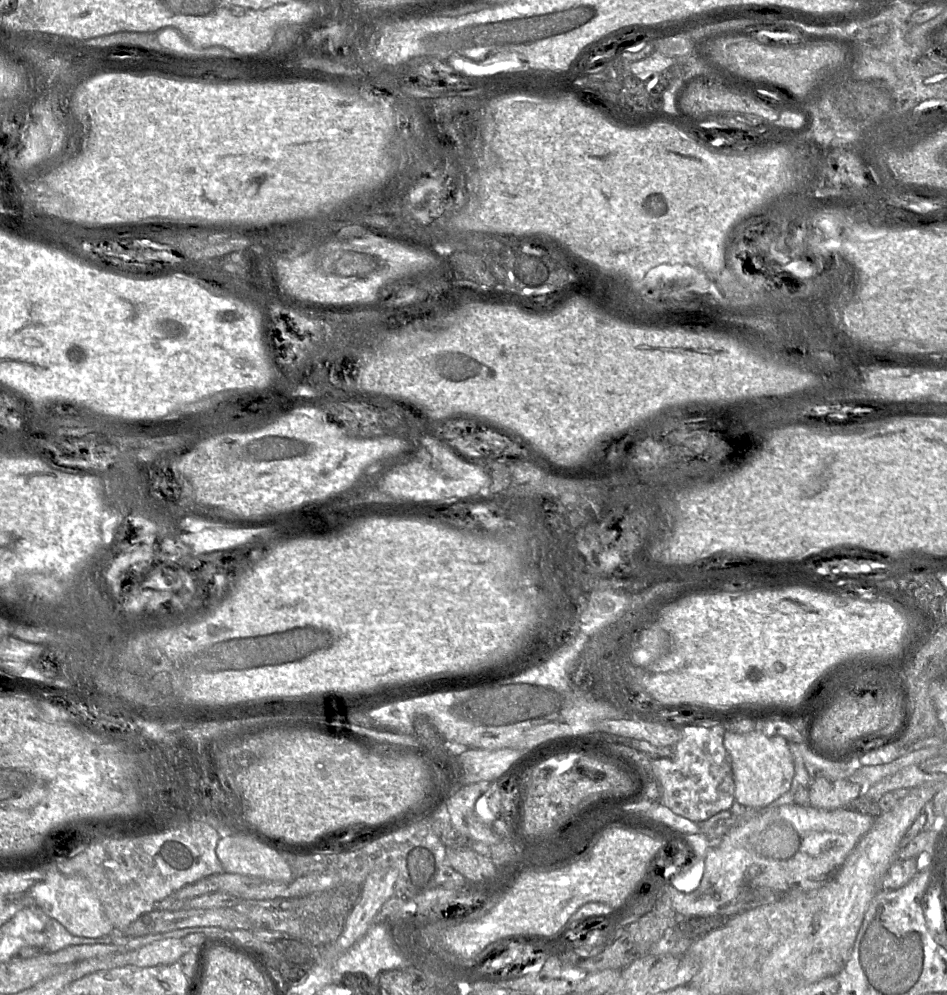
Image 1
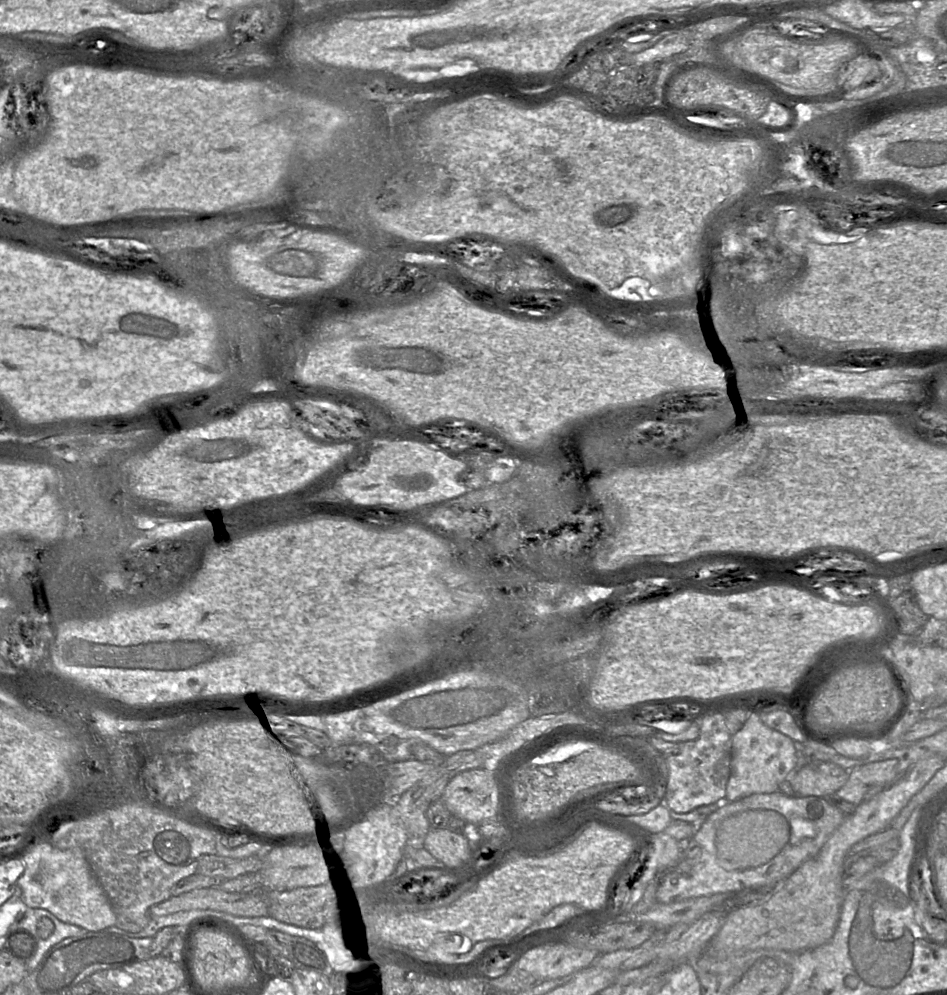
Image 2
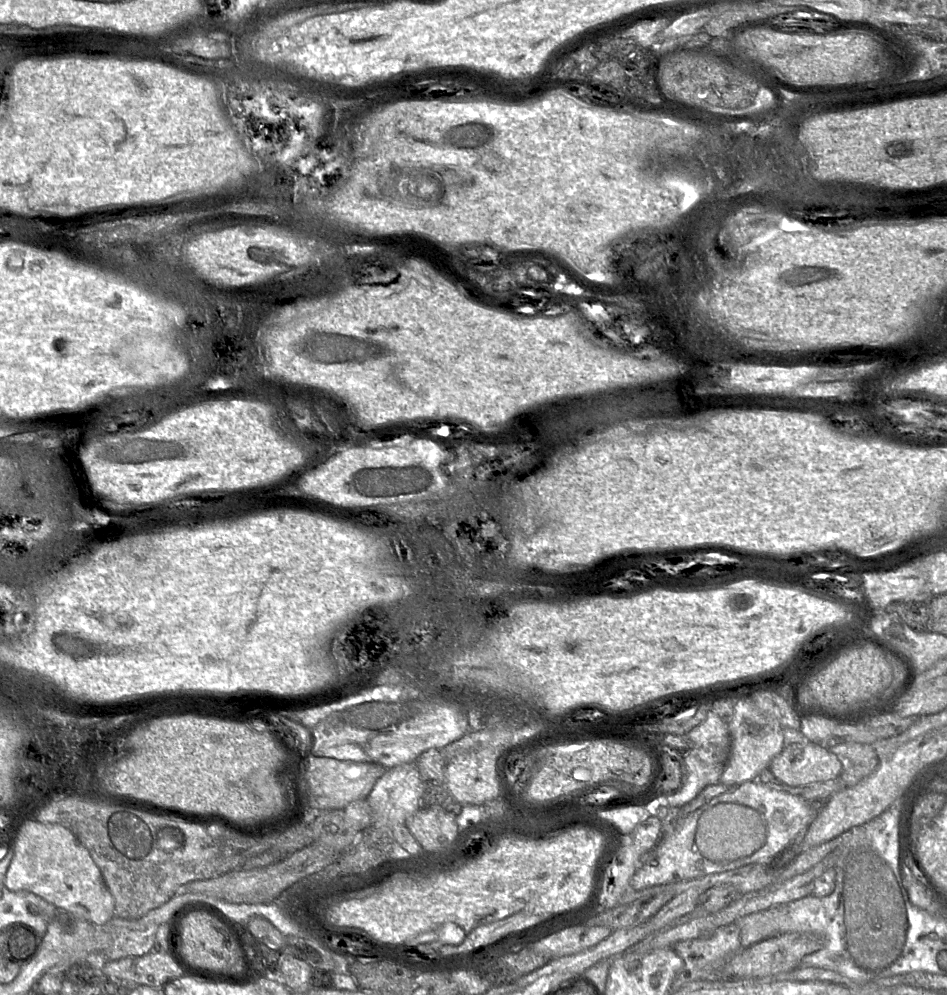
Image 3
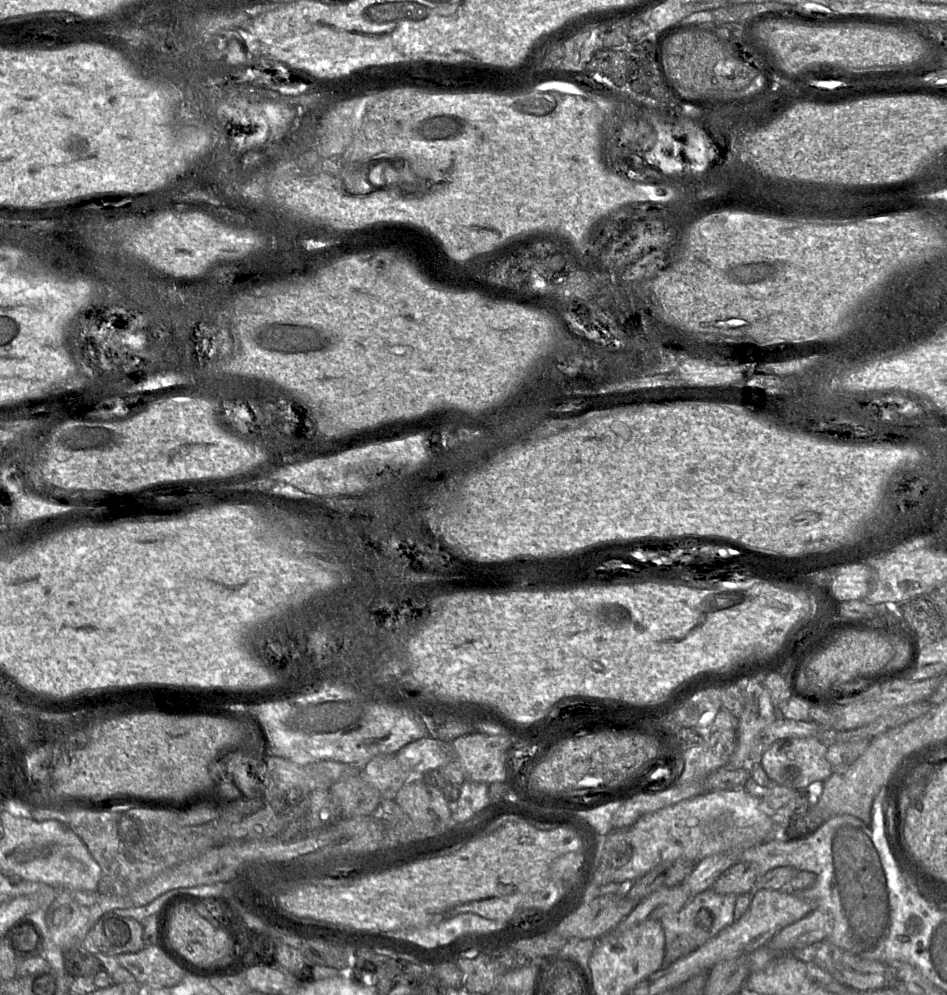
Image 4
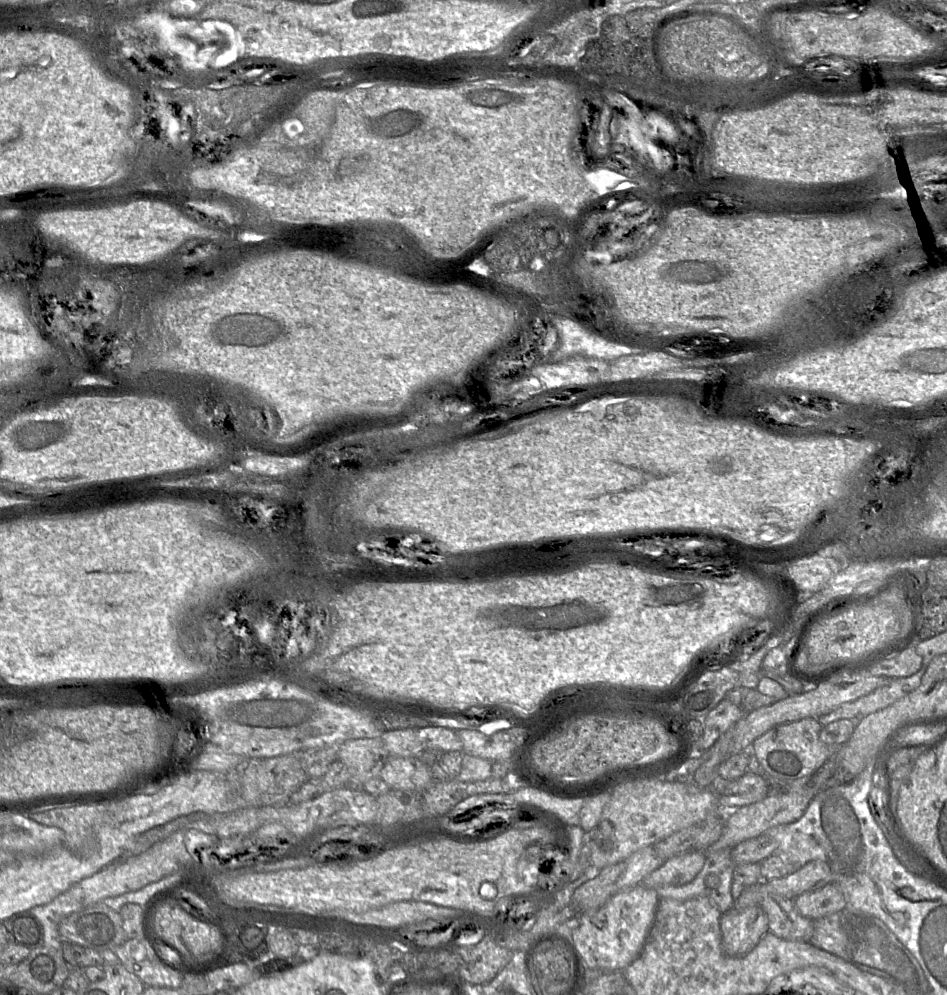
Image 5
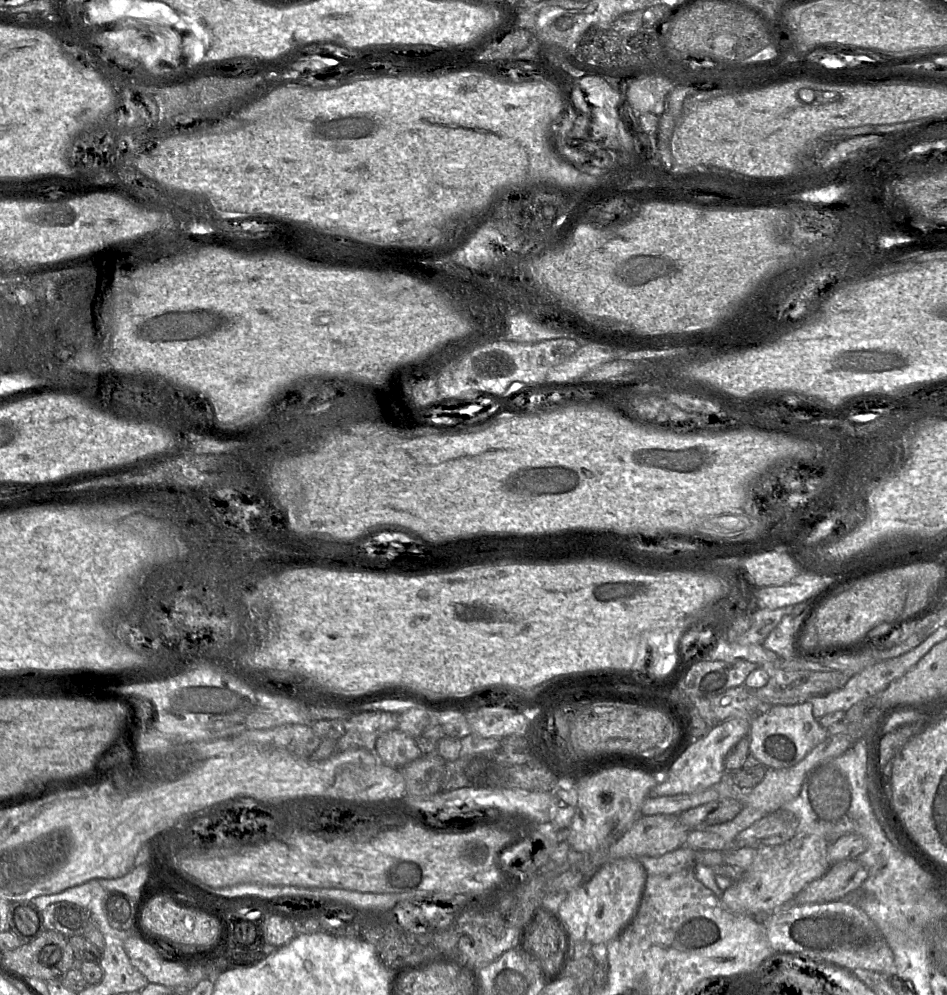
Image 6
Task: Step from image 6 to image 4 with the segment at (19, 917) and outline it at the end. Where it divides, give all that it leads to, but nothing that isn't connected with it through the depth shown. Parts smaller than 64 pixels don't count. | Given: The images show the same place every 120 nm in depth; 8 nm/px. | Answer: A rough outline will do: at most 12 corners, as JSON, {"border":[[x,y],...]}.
{"border":[[21,919],[3,937],[18,958],[38,956],[43,935]]}

